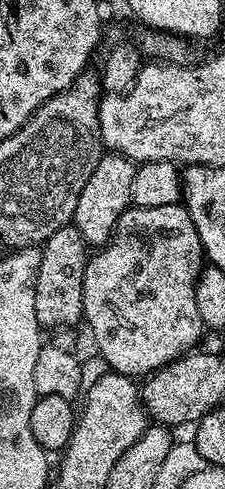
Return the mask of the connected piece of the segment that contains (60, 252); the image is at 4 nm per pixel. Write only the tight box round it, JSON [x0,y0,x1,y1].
[35,225,89,328]

